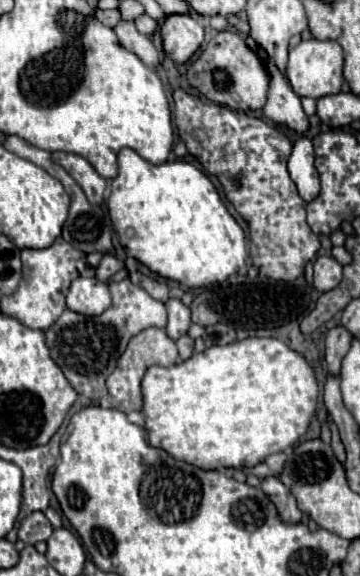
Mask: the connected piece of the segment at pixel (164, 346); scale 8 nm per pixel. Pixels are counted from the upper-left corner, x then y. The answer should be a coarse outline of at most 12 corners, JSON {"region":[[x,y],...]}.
{"region":[[165,329],[131,337],[107,379],[109,403],[123,413],[141,409],[147,367],[179,363]]}

